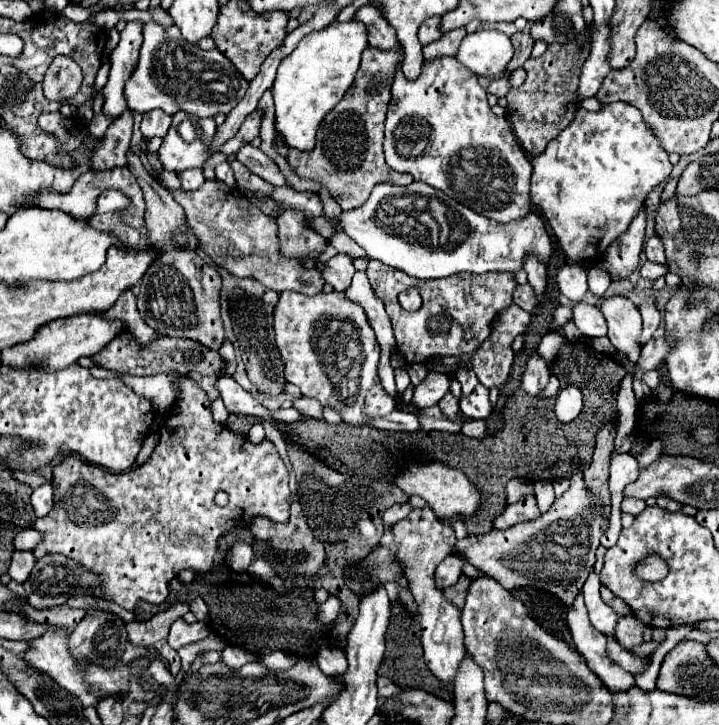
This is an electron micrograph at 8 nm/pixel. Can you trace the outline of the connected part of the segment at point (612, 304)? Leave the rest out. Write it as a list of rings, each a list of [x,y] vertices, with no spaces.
[[[613,296],[603,300],[601,312],[609,326],[609,340],[617,352],[625,354],[633,364],[641,356],[643,344],[639,342],[641,336],[641,314],[639,308],[623,296]]]

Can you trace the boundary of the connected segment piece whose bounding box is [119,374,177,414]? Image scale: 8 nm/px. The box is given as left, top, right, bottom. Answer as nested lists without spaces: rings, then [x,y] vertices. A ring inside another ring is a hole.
[[[157,374],[157,376],[119,376],[127,386],[133,388],[133,392],[137,392],[137,396],[147,398],[153,402],[155,412],[159,414],[167,414],[173,408],[173,400],[175,400],[175,386],[173,386],[173,376],[171,374]]]

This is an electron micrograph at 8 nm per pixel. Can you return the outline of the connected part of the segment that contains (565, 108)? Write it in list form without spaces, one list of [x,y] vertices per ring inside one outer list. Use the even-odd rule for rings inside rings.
[[[583,34],[581,38],[577,38],[577,42],[567,42],[565,46],[549,46],[547,52],[533,60],[529,58],[525,62],[525,70],[527,70],[527,80],[519,86],[519,88],[511,88],[507,94],[507,116],[511,120],[513,132],[519,140],[519,144],[523,146],[523,150],[531,156],[537,156],[541,150],[545,150],[545,146],[557,138],[575,118],[577,112],[577,90],[579,90],[579,74],[581,74],[581,66],[585,62],[585,58],[589,56],[589,34]]]

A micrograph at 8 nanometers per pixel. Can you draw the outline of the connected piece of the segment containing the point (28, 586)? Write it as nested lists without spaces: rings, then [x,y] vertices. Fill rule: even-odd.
[[[49,556],[39,558],[35,562],[35,568],[29,574],[29,578],[25,582],[21,582],[21,586],[25,588],[25,594],[27,594],[29,606],[41,610],[41,608],[53,608],[53,606],[65,604],[73,596],[91,596],[91,598],[97,598],[93,594],[93,590],[97,590],[103,584],[103,578],[99,574],[95,574],[93,570],[81,566],[75,560],[71,560],[69,564],[67,562],[65,564],[53,564],[53,562],[55,560],[51,560]]]

